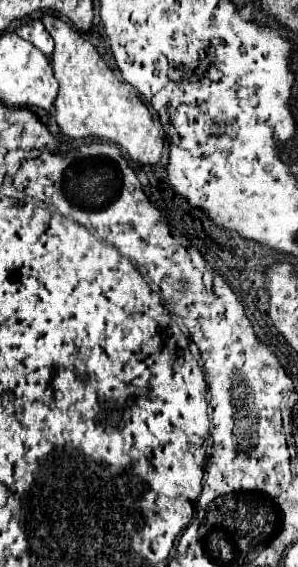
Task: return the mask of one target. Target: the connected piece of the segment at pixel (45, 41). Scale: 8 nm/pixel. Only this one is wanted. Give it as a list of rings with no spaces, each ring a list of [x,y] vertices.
[[[30,21],[30,23],[22,25],[22,27],[18,27],[16,33],[18,33],[22,39],[30,41],[34,47],[38,47],[38,49],[48,57],[48,59],[52,57],[54,41],[52,41],[52,37],[48,35],[48,31],[44,29],[42,21]]]

